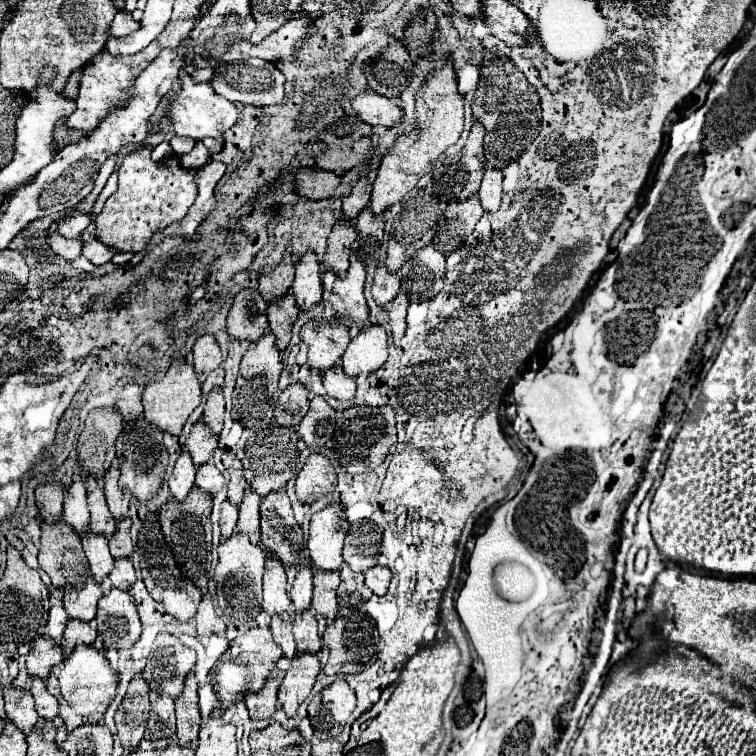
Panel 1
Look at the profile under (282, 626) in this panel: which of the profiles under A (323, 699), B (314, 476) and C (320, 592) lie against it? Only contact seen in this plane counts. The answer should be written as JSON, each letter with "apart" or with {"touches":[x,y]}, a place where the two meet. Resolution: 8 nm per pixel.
{"A":"apart","B":"apart","C":"apart"}

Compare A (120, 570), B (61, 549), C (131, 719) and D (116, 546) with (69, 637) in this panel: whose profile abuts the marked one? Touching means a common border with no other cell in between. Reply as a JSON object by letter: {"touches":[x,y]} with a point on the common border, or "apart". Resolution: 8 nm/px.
{"A":"apart","B":"apart","C":"apart","D":"apart"}

